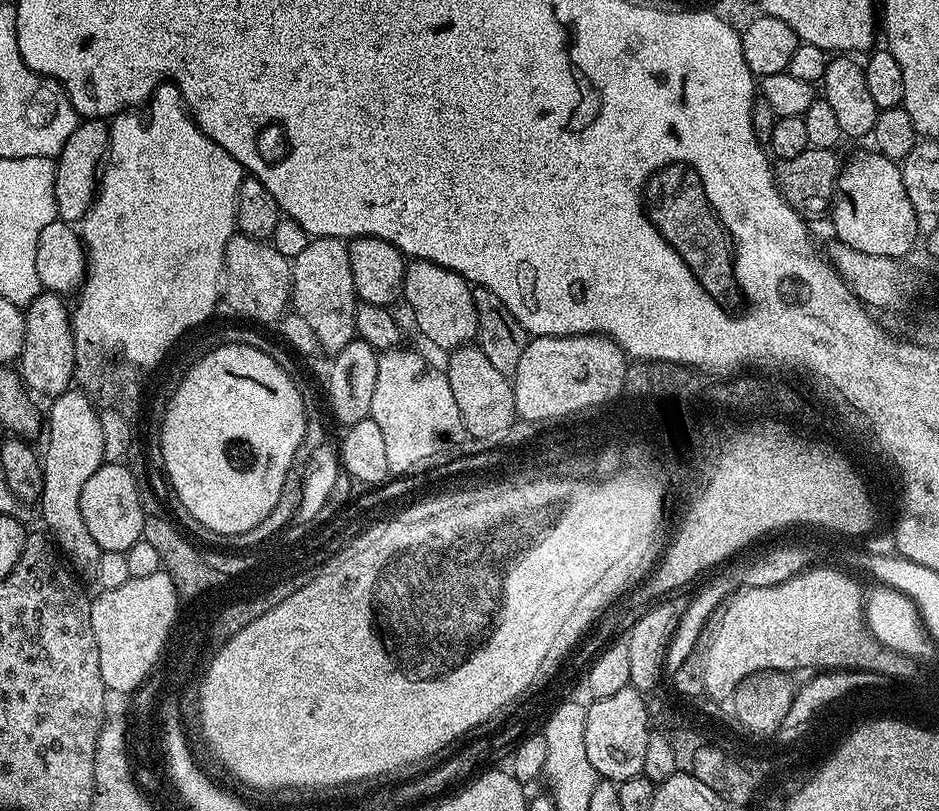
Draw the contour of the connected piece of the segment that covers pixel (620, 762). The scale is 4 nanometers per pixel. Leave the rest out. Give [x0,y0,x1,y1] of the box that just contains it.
[586,686,650,782]

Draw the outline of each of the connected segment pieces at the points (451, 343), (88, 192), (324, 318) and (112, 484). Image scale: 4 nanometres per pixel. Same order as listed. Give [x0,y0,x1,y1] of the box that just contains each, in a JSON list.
[[403,260,478,350],[54,119,109,226],[290,236,356,354],[81,462,145,552]]

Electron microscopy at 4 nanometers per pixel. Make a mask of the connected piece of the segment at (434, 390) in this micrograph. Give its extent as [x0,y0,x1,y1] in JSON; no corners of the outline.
[371,346,465,474]

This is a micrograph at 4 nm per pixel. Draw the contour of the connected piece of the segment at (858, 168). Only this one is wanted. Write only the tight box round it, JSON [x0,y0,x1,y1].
[831,150,918,258]

